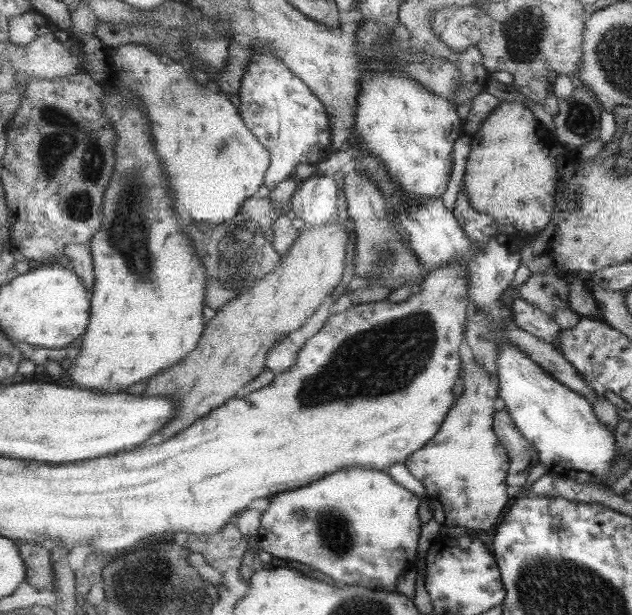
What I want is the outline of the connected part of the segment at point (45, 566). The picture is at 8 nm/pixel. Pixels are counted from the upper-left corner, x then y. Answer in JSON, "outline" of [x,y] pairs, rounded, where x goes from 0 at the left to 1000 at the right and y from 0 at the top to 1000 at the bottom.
{"outline":[[[25,881],[40,909],[43,924],[43,946],[59,958],[82,958],[87,951],[87,930],[81,898],[54,881]]]}

